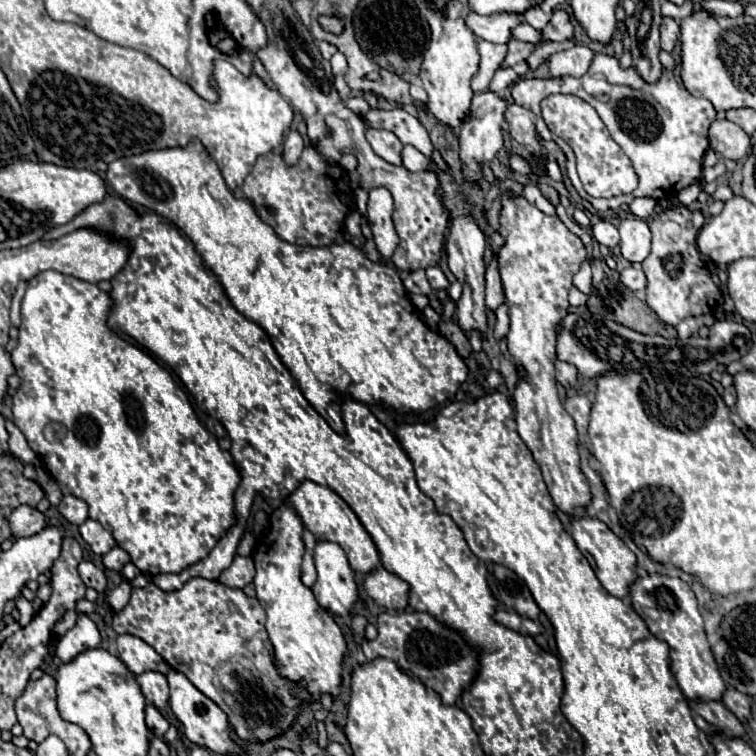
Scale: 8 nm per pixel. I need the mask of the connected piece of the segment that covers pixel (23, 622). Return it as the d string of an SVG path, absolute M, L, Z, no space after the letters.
M21 593L15 597L14 601L17 606L16 608L20 613L19 624L21 627L25 627L35 616L32 604L27 599L25 599Z

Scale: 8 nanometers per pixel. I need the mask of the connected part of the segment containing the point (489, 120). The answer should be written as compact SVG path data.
M481 92L473 96L471 108L463 120L463 128L459 134L459 160L461 160L461 170L463 178L469 184L481 184L483 174L481 168L485 162L495 158L495 154L503 148L503 136L501 136L501 122L503 122L503 112L505 112L505 100L493 92Z

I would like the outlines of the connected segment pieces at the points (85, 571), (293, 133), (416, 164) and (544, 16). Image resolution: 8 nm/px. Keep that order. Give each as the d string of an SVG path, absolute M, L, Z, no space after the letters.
M83 560L83 562L79 564L79 576L81 576L81 580L85 582L85 586L87 586L87 588L97 590L99 594L103 594L103 592L105 592L105 586L107 586L105 574L103 574L103 570L99 570L93 562Z
M291 128L289 134L285 136L285 142L283 142L283 156L285 156L285 162L287 164L295 164L301 156L301 150L303 150L303 138L299 134L299 130Z
M405 145L405 153L401 155L403 166L411 172L419 172L419 170L429 170L431 160L427 160L425 156L411 145Z
M537 6L537 8L531 8L531 10L523 12L523 14L519 14L519 18L521 18L521 22L531 24L531 26L537 28L537 30L543 30L543 28L547 26L547 22L549 22L551 16L549 16L547 12L543 12L543 10Z

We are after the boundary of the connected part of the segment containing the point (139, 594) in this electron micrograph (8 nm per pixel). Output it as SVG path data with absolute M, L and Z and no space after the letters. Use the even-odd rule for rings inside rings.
M193 578L185 582L181 590L165 592L151 582L145 588L131 590L129 604L113 618L113 630L117 634L137 636L151 644L173 670L185 674L197 690L201 690L227 714L229 726L239 740L261 744L283 736L289 728L293 728L301 710L311 702L305 684L279 676L273 660L273 646L269 644L269 636L265 632L265 610L257 598L249 598L239 588L229 588L217 580Z

